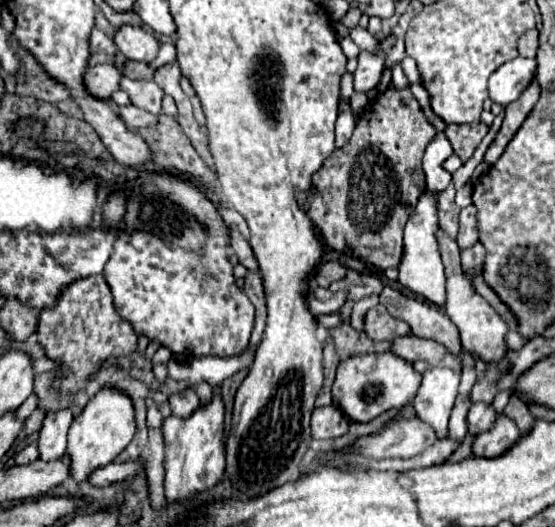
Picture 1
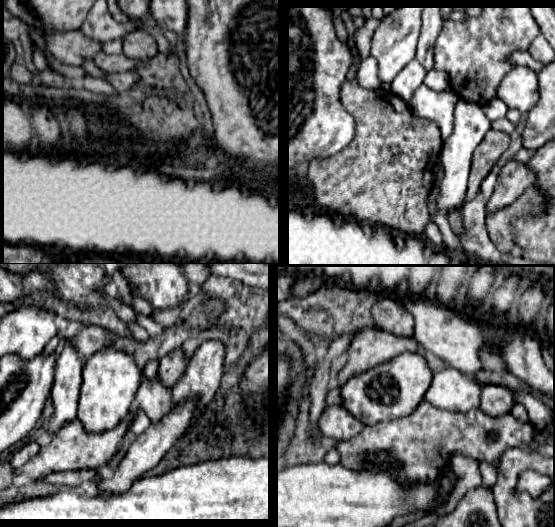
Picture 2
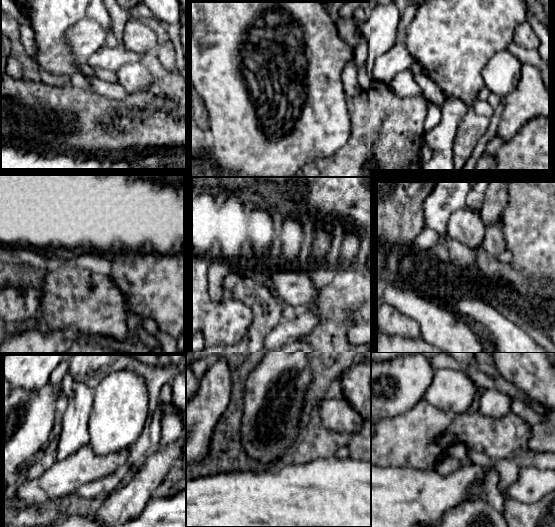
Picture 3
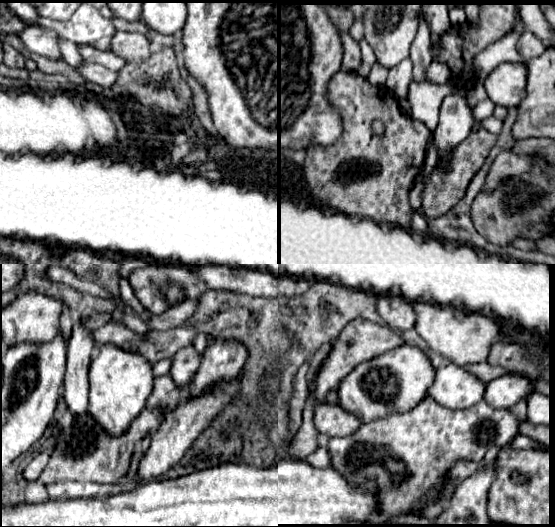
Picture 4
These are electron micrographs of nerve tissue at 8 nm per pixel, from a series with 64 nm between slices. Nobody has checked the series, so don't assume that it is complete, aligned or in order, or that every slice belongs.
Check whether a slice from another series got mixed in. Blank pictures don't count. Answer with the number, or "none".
none

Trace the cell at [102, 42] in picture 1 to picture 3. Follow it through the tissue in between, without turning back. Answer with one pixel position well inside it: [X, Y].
[86, 36]

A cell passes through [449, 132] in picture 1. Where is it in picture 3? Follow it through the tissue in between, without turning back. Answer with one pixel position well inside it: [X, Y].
[470, 130]

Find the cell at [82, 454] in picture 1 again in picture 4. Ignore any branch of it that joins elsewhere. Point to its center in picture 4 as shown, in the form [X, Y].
[120, 384]

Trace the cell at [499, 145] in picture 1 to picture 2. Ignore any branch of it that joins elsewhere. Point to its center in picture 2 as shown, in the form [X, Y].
[551, 119]

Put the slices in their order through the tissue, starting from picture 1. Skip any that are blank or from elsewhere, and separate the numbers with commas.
1, 3, 2, 4

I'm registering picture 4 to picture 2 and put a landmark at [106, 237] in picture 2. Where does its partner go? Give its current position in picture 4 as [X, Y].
[100, 235]

